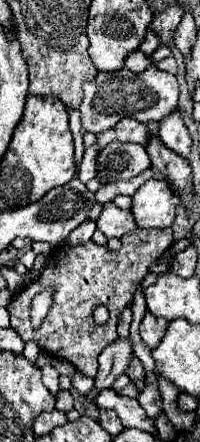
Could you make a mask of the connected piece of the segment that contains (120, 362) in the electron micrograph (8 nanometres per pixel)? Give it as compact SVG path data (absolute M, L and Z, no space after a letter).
M116 339L116 343L108 345L108 349L104 349L98 357L98 373L94 377L94 387L90 393L86 393L86 401L94 403L96 395L102 391L102 389L108 389L114 379L118 375L122 375L122 371L126 371L128 367L128 359L132 359L134 353L132 353L132 347L130 347L130 341L126 339Z

